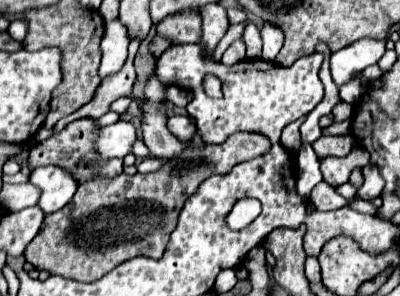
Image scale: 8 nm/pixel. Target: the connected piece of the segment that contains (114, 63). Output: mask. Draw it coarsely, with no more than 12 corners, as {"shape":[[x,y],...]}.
{"shape":[[107,23],[101,41],[101,79],[117,73],[127,59],[127,29]]}

